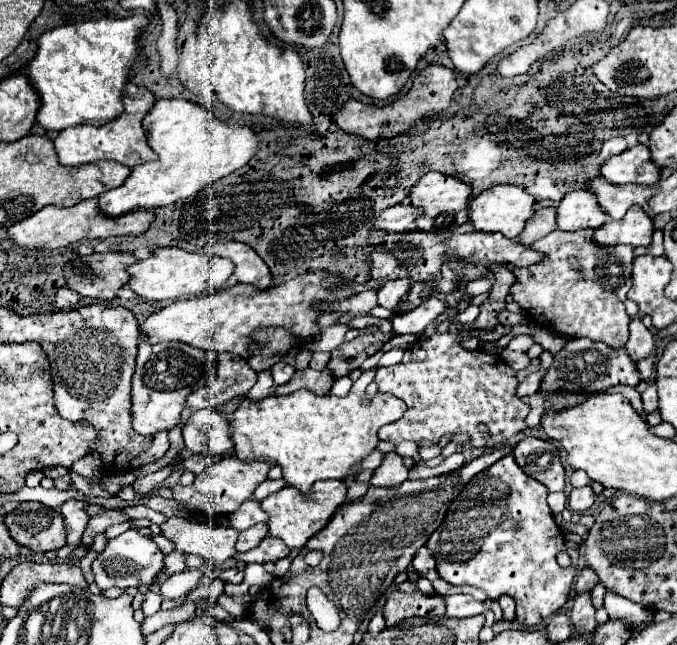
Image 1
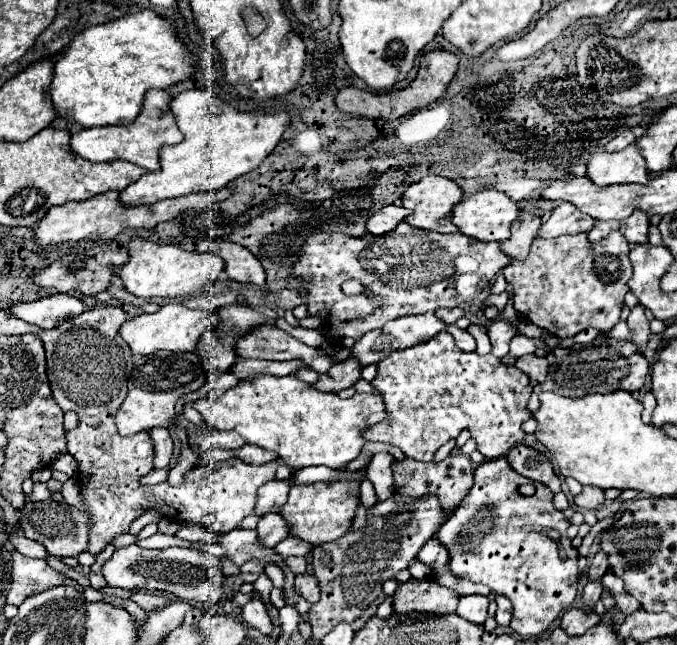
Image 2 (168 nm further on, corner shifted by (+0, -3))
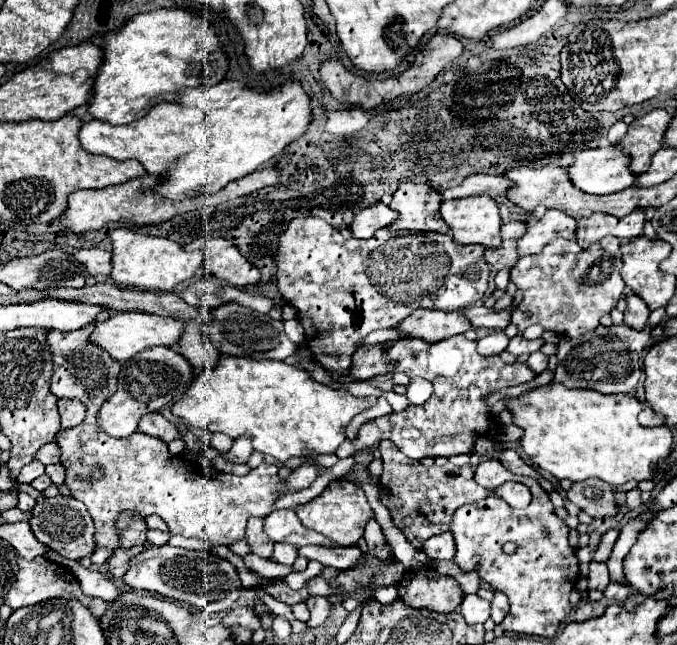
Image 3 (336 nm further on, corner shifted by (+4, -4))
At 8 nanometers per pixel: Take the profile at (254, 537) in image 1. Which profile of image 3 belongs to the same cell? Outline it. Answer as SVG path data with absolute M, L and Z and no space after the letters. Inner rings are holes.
M293 509L273 511L267 517L263 517L263 529L269 535L269 539L275 543L291 543L295 547L301 547L301 545L332 546L332 542L323 537L321 533L303 527Z

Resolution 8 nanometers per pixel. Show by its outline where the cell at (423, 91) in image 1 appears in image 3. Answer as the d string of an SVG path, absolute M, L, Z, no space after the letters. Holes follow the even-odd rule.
M435 35L431 39L431 43L427 43L415 57L415 63L401 75L397 77L389 77L389 79L367 79L367 77L359 77L349 73L337 59L327 59L321 65L321 81L325 85L325 89L339 101L339 103L349 103L355 105L363 111L373 111L377 109L381 103L389 103L395 101L397 97L409 97L419 93L421 89L425 89L429 83L435 81L435 77L445 69L445 65L449 65L455 57L459 57L463 51L463 45L459 39L451 37L451 35Z

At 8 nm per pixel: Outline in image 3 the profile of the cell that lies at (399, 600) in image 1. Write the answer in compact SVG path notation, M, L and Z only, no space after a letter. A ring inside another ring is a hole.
M423 567L413 571L399 585L399 599L415 609L429 609L437 613L451 613L463 601L461 587L453 581L453 577L437 575L433 567ZM435 573L435 575L427 575Z

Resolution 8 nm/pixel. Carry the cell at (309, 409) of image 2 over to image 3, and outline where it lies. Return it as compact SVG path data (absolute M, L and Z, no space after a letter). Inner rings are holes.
M221 357L219 365L209 371L203 370L195 381L192 381L189 391L181 401L177 401L171 411L173 415L181 417L189 425L207 429L207 431L219 431L229 435L231 439L237 439L241 435L251 437L253 449L261 451L265 455L271 455L279 461L287 461L289 457L303 457L303 455L327 455L335 453L335 449L345 439L345 427L351 423L355 415L361 411L373 407L377 397L351 397L343 391L331 389L327 385L321 385L313 381L303 369L291 367L281 361L253 361L243 357Z

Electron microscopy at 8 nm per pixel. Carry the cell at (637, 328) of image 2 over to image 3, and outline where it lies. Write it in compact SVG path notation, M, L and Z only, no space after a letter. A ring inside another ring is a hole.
M625 291L625 299L627 299L627 309L625 309L625 325L631 329L643 329L647 325L649 319L649 307L645 305L645 301L641 297L637 297L633 291Z

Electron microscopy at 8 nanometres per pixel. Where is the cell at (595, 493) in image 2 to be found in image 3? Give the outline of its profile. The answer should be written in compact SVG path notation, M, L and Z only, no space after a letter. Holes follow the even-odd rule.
M587 479L581 483L573 483L573 487L567 493L567 499L585 513L589 513L593 519L603 519L617 513L617 503L613 495L613 487L605 481Z

